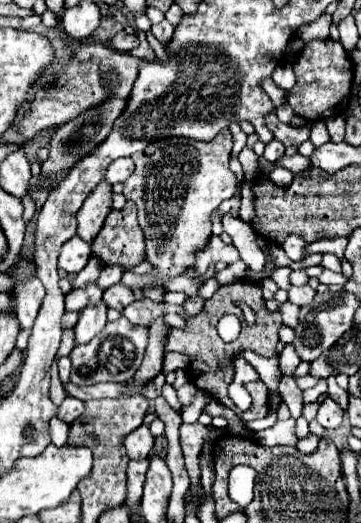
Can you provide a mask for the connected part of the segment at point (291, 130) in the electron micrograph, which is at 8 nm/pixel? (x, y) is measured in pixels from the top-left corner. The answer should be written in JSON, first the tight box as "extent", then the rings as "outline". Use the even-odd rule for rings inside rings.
{"extent":[266,113,310,147],"outline":[[[270,113],[270,117],[266,117],[266,123],[268,123],[268,129],[274,133],[274,139],[284,143],[286,147],[288,145],[296,145],[298,147],[300,143],[304,143],[310,137],[310,123],[302,125],[302,127],[292,127],[292,125],[282,123],[274,113]]]}

